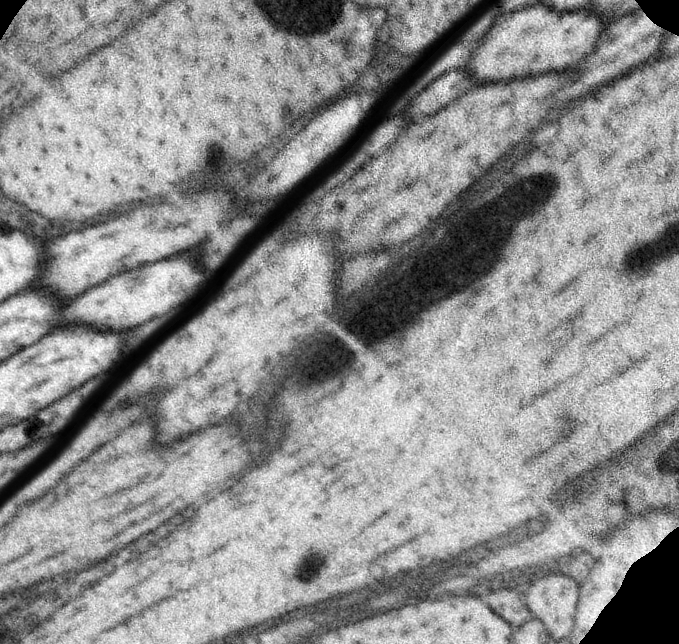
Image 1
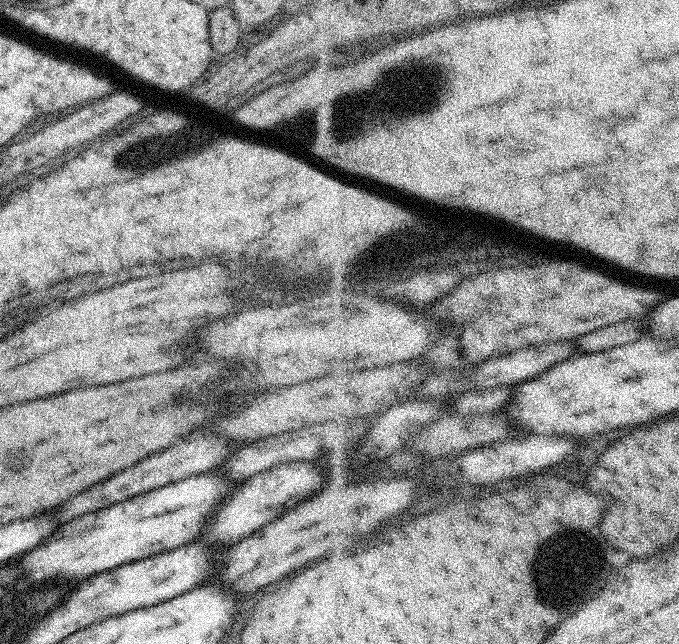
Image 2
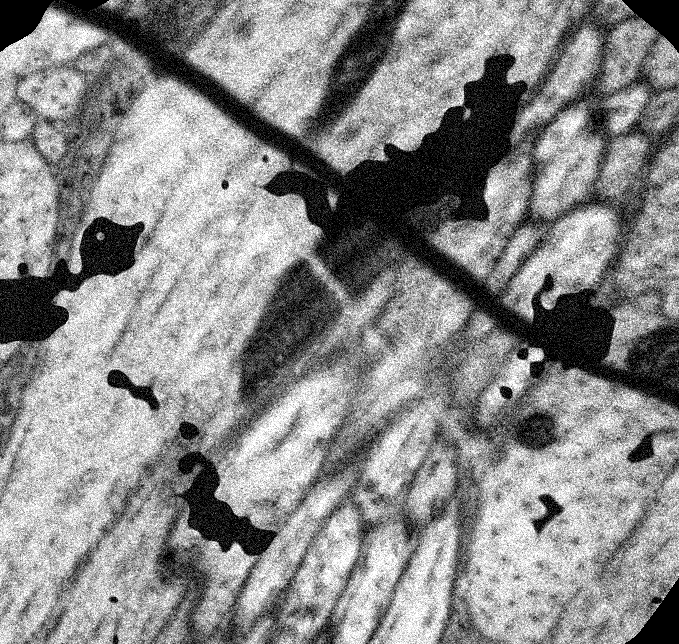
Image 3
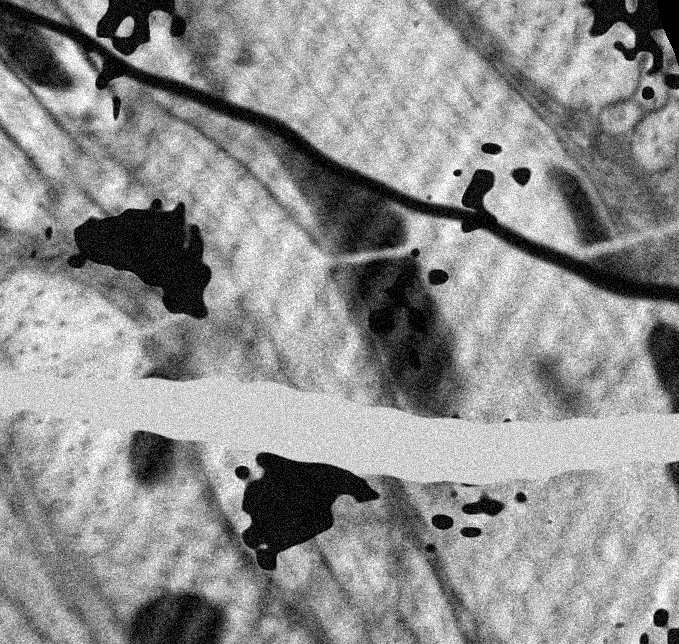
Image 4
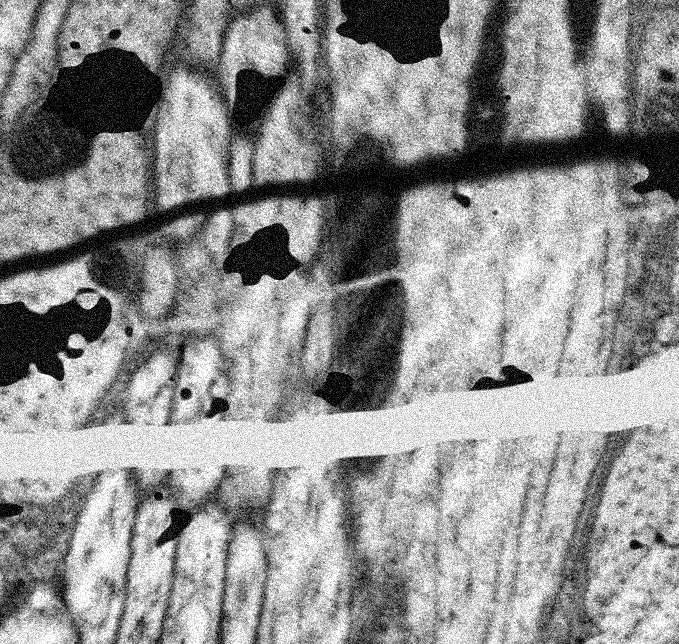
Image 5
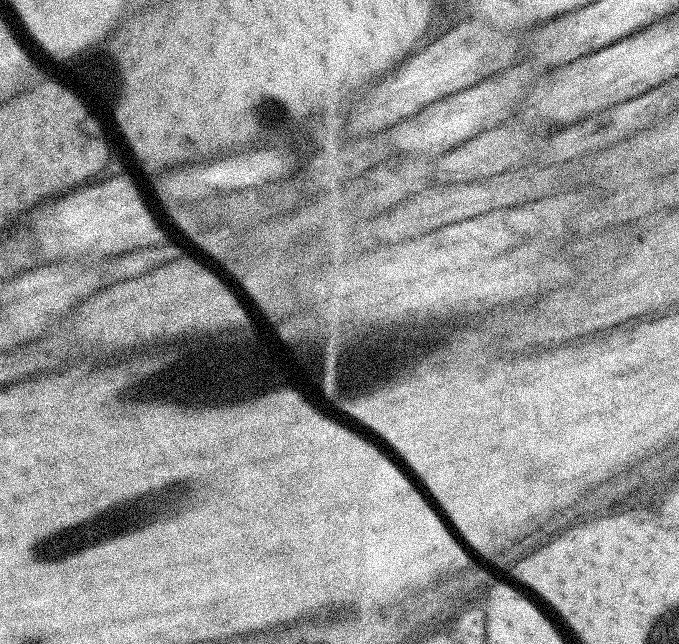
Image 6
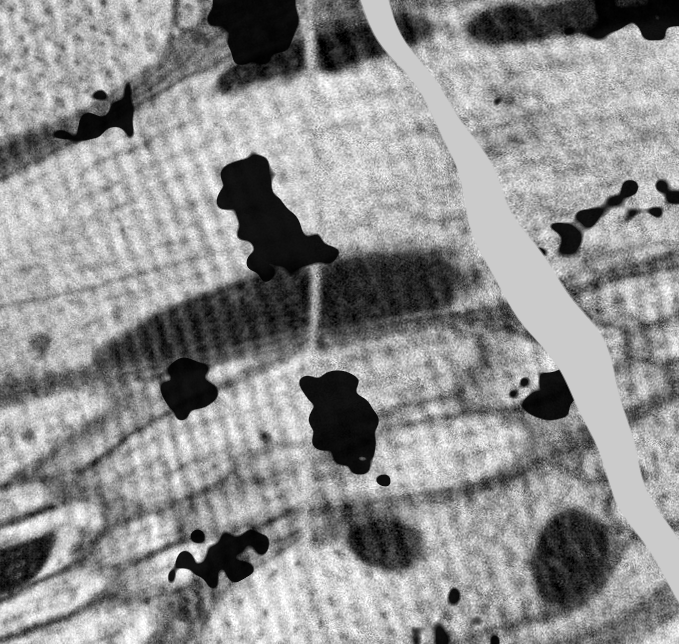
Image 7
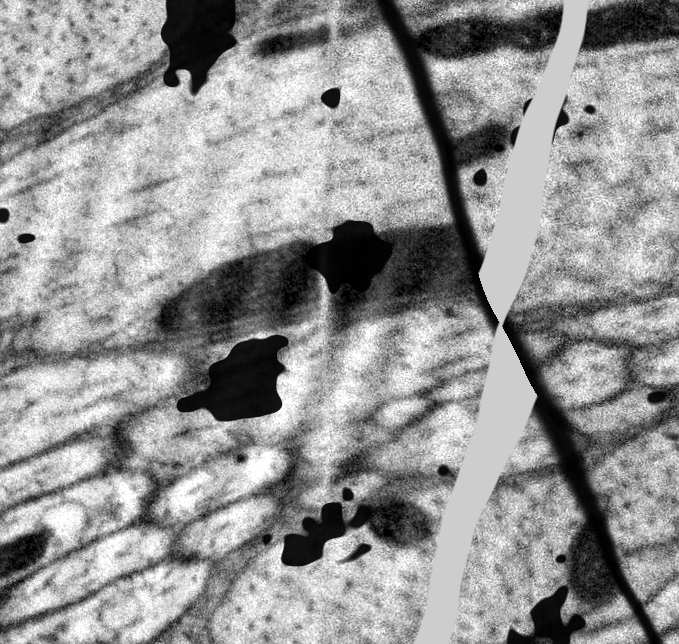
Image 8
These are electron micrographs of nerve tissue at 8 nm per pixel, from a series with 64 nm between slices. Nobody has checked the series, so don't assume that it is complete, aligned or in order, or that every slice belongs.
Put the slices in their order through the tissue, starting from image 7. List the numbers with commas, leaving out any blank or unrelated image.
7, 4, 8, 5, 3, 6, 1, 2

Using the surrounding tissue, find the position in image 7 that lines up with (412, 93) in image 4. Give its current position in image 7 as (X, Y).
(119, 201)

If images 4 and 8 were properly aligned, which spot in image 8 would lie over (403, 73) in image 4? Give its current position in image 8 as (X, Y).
(102, 183)

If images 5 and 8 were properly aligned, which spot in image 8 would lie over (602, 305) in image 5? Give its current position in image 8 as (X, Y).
(253, 54)

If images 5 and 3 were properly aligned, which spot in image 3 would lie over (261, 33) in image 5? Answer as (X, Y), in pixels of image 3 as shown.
(559, 156)

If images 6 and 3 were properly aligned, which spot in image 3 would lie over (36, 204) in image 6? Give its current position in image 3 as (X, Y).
(641, 211)

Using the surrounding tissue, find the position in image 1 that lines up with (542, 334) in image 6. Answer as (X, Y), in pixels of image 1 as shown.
(200, 482)

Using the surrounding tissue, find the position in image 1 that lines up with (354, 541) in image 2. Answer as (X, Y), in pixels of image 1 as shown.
(185, 182)

